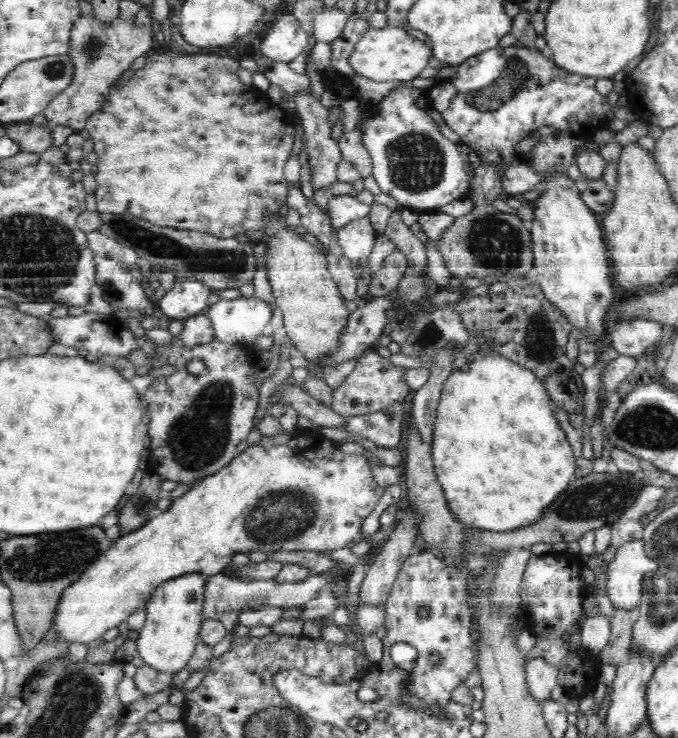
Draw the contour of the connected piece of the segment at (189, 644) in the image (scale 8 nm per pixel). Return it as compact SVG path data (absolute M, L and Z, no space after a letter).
M198 573L177 576L159 584L146 603L147 618L135 640L138 657L156 673L179 673L196 650L203 618L206 576Z

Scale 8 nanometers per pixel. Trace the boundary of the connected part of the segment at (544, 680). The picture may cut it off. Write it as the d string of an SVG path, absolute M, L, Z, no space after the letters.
M534 658L525 664L526 680L529 692L541 704L551 699L553 688L558 684L558 672L552 664Z

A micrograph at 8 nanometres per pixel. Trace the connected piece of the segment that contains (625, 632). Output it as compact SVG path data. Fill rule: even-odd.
M639 608L615 609L610 618L612 632L608 644L598 653L607 665L620 666L626 661L631 647L631 636L639 617Z

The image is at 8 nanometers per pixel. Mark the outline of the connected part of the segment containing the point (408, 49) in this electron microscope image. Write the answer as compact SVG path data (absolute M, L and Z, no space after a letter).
M390 25L368 29L350 54L349 63L355 74L376 82L406 81L418 77L432 56L433 49L428 48L422 40L408 36L408 32L400 26Z

